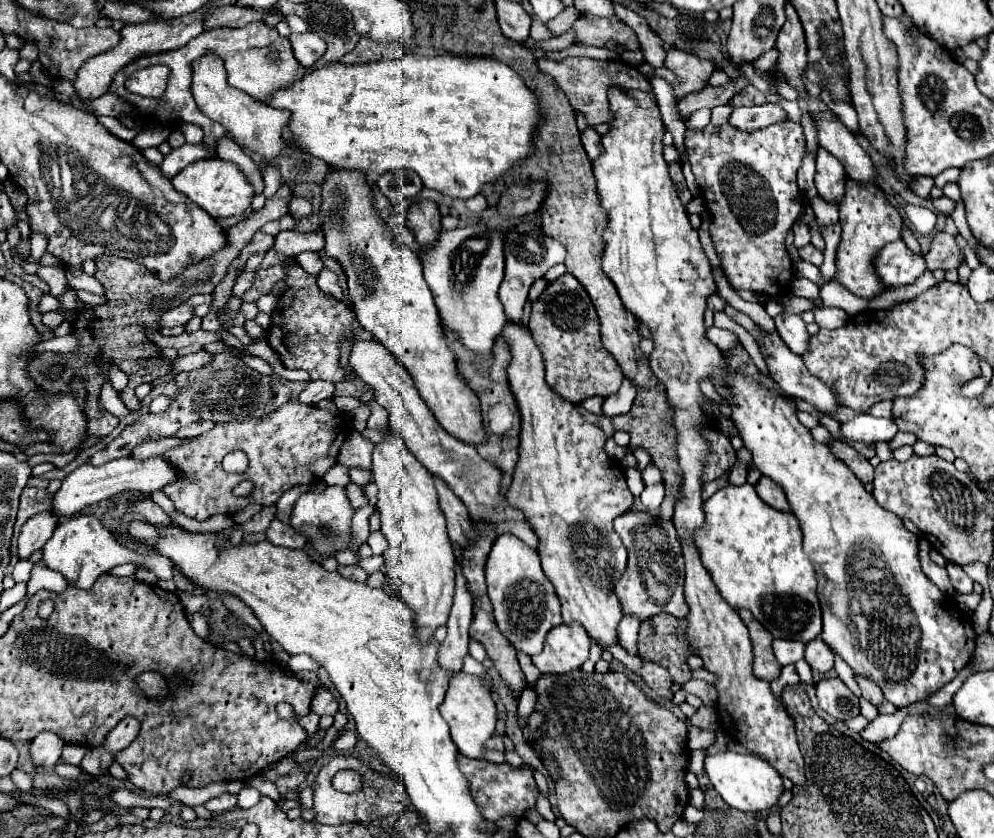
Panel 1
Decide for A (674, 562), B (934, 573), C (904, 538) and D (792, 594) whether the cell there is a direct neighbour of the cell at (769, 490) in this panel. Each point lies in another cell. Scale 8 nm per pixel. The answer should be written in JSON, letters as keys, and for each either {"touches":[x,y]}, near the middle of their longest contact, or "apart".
{"A":"apart","B":"apart","C":{"touches":[781,487]},"D":{"touches":[768,503]}}

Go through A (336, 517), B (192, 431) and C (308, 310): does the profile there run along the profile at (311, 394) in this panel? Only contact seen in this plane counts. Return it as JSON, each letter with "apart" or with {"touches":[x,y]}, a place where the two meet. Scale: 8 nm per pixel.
{"A":"apart","B":"apart","C":{"touches":[324,380]}}

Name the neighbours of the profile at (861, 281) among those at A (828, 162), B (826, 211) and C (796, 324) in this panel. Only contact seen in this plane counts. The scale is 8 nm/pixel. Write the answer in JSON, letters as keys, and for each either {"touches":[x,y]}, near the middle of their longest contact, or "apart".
{"A":{"touches":[845,190]},"B":{"touches":[838,212]},"C":"apart"}

